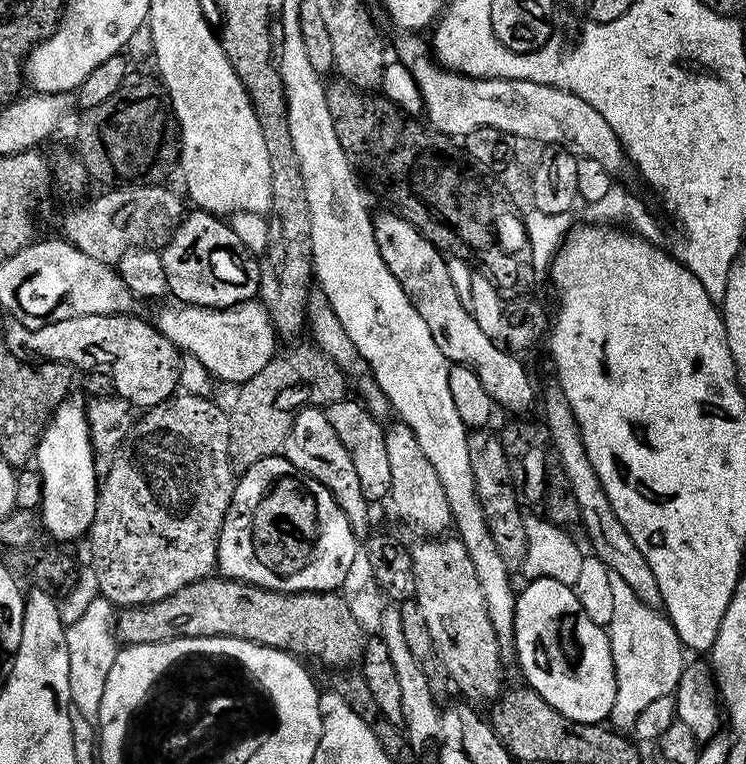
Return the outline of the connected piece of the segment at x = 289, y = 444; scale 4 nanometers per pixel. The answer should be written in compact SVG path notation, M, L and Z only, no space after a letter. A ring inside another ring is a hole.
M305 406L296 413L296 421L286 438L282 455L298 471L306 473L330 490L330 494L346 514L356 537L364 538L369 535L368 527L372 524L373 505L366 498L366 494L362 494L362 482L358 478L354 458L350 450L346 450L341 438L338 438L334 426L330 426L330 418L325 409Z

